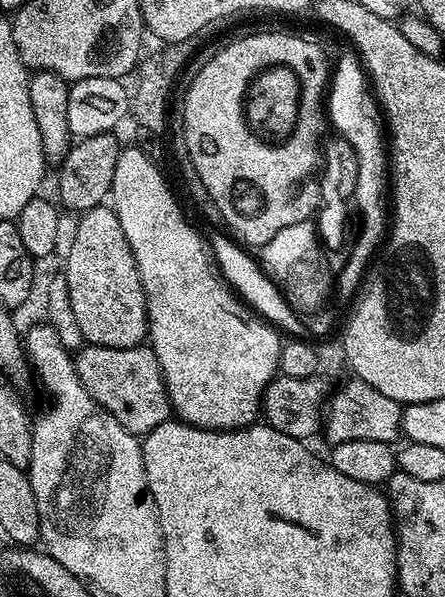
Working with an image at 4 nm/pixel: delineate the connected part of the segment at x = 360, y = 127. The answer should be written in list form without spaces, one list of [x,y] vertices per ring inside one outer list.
[[[353,49],[343,52],[336,65],[334,62],[333,72],[329,81],[327,91],[327,100],[325,103],[328,120],[334,125],[333,129],[341,134],[356,153],[356,161],[358,163],[358,177],[356,183],[354,204],[356,210],[361,213],[361,233],[357,237],[355,247],[352,249],[345,265],[340,273],[338,271],[335,279],[335,291],[341,298],[350,300],[354,298],[362,286],[368,265],[376,256],[378,249],[382,246],[387,235],[388,216],[385,217],[385,199],[389,191],[389,153],[385,142],[385,123],[382,116],[382,110],[376,99],[374,92],[370,88],[369,79],[366,70],[363,68],[362,58]]]

